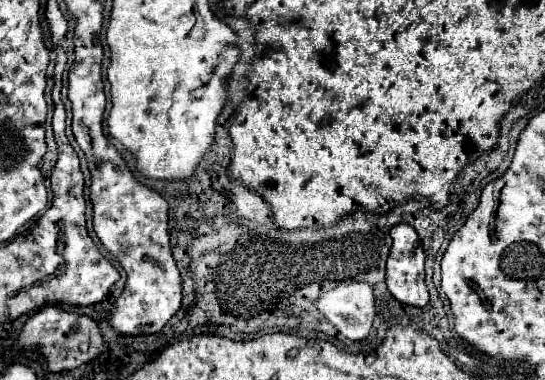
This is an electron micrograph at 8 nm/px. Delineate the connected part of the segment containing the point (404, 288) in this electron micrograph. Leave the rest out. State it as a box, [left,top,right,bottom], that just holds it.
[387,224,429,308]

